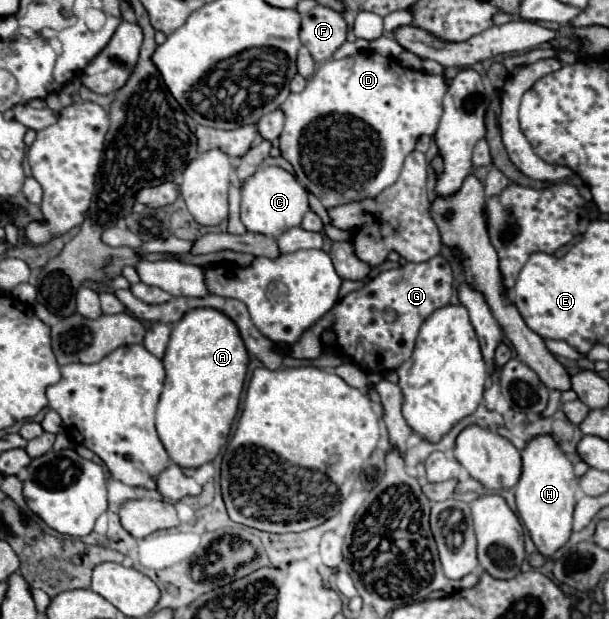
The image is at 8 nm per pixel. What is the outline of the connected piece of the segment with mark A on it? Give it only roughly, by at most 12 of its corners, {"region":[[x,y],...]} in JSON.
{"region":[[235,322],[173,324],[157,432],[177,466],[227,442],[249,354]]}

